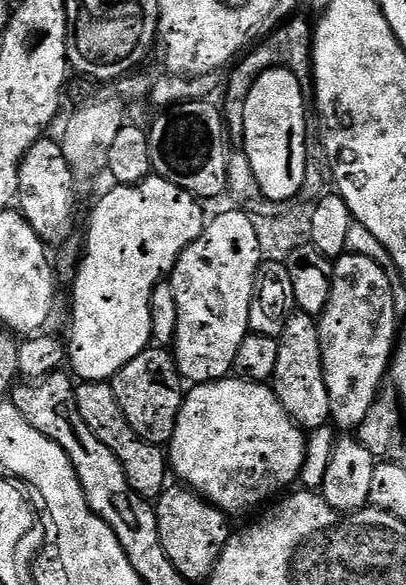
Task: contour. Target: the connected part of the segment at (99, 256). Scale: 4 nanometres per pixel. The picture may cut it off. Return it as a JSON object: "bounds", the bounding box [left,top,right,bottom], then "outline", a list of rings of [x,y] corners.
{"bounds":[65,174,205,383],"outline":[[[152,174],[150,177],[142,179],[140,183],[115,185],[112,188],[108,195],[100,197],[99,204],[91,211],[91,224],[87,227],[87,252],[84,253],[83,260],[79,263],[79,272],[75,275],[75,292],[71,295],[75,304],[71,307],[71,343],[69,339],[65,347],[65,355],[69,360],[69,367],[71,363],[72,368],[70,367],[70,370],[73,372],[74,378],[85,383],[105,383],[114,379],[115,374],[122,367],[129,365],[129,361],[133,361],[133,357],[137,357],[137,353],[141,353],[147,347],[152,346],[151,298],[155,292],[155,287],[164,282],[165,277],[170,276],[179,255],[201,234],[205,226],[205,218],[203,219],[204,204],[185,189],[165,181],[160,175]]]}

